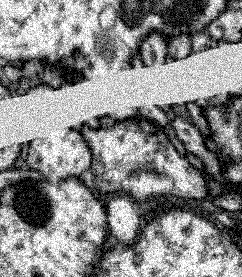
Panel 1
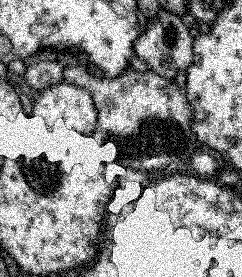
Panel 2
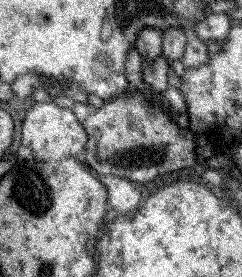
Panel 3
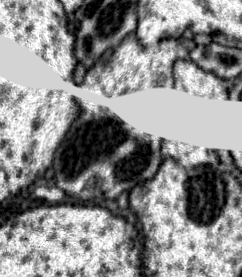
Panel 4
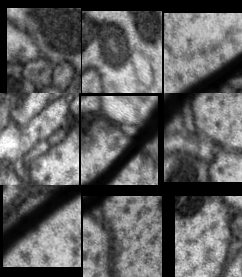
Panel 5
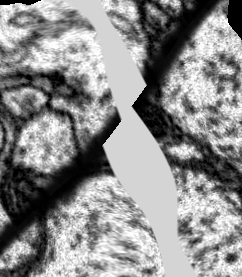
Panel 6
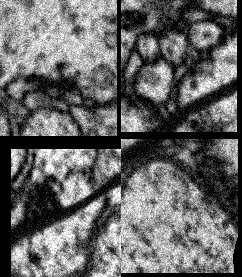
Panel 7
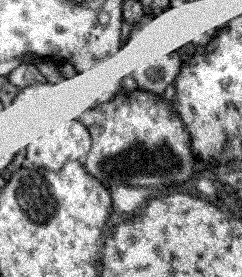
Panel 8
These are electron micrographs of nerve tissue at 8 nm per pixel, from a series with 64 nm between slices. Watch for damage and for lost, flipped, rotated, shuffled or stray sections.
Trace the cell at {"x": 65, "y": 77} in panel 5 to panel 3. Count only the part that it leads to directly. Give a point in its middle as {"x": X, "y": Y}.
{"x": 174, "y": 39}

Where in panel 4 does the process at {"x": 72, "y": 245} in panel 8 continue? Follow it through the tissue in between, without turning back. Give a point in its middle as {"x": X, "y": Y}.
{"x": 198, "y": 226}

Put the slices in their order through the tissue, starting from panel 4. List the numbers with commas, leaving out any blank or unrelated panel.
4, 6, 2, 8, 7, 3, 1, 5

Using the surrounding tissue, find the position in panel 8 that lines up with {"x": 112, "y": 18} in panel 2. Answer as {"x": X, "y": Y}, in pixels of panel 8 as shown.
{"x": 93, "y": 26}

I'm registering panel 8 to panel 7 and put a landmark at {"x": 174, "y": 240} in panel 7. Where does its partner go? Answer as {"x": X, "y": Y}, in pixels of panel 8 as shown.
{"x": 198, "y": 260}

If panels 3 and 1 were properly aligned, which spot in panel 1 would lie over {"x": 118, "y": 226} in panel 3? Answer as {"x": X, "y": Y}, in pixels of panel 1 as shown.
{"x": 117, "y": 253}

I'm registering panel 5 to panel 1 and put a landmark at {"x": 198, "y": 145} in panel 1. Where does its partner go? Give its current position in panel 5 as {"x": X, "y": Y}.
{"x": 43, "y": 121}

